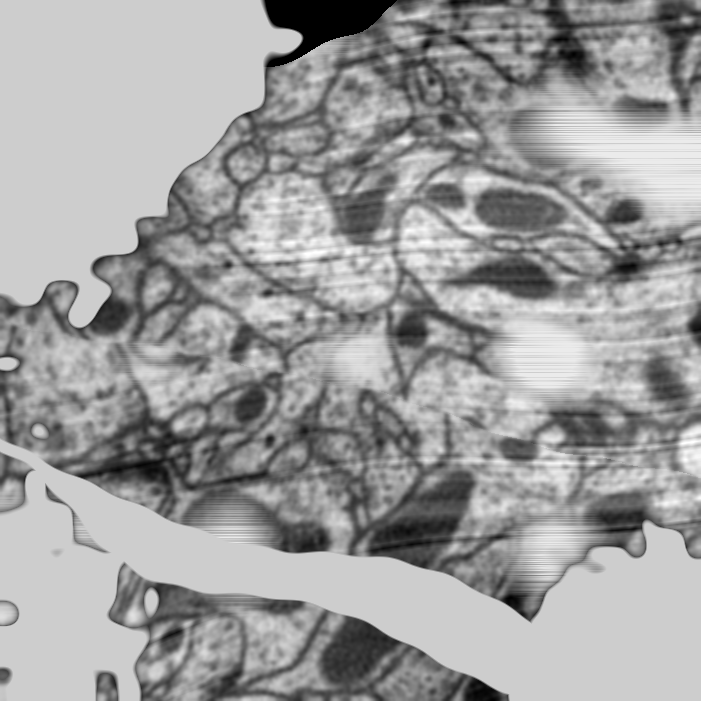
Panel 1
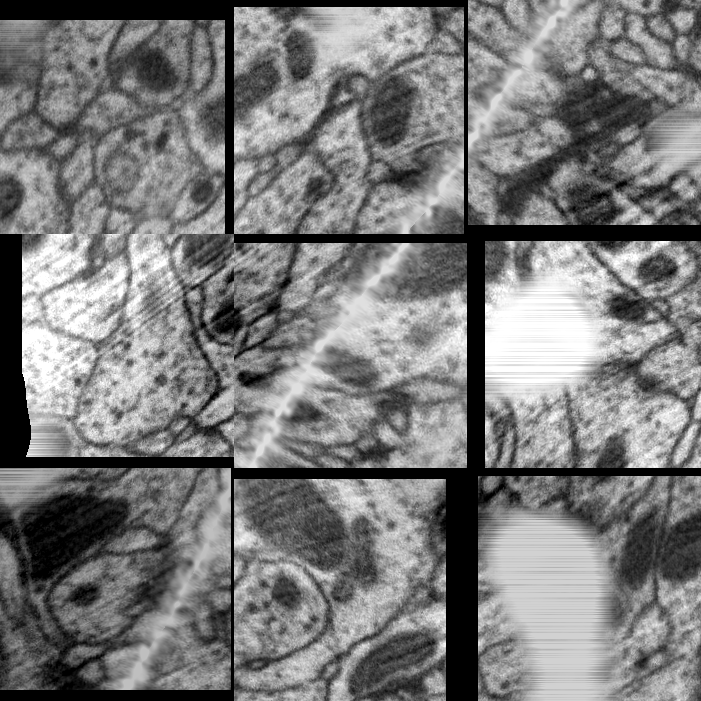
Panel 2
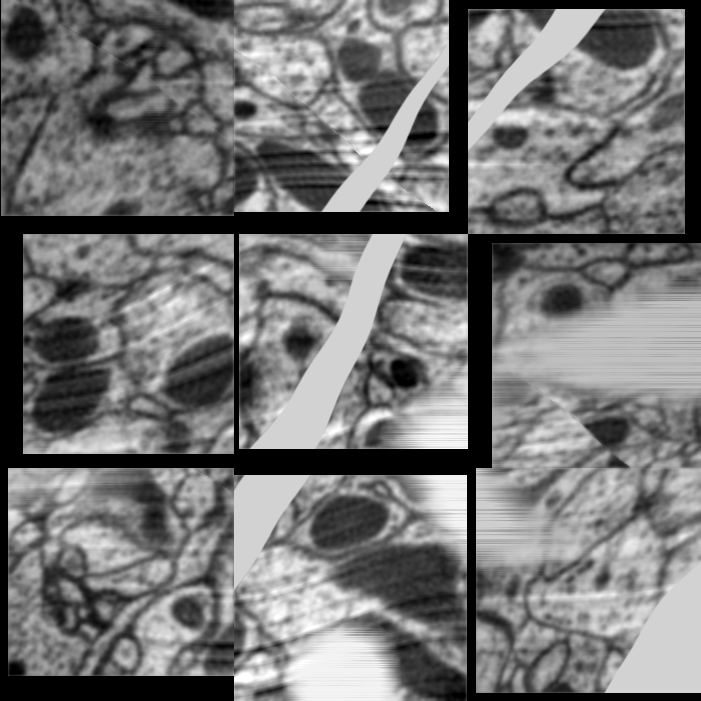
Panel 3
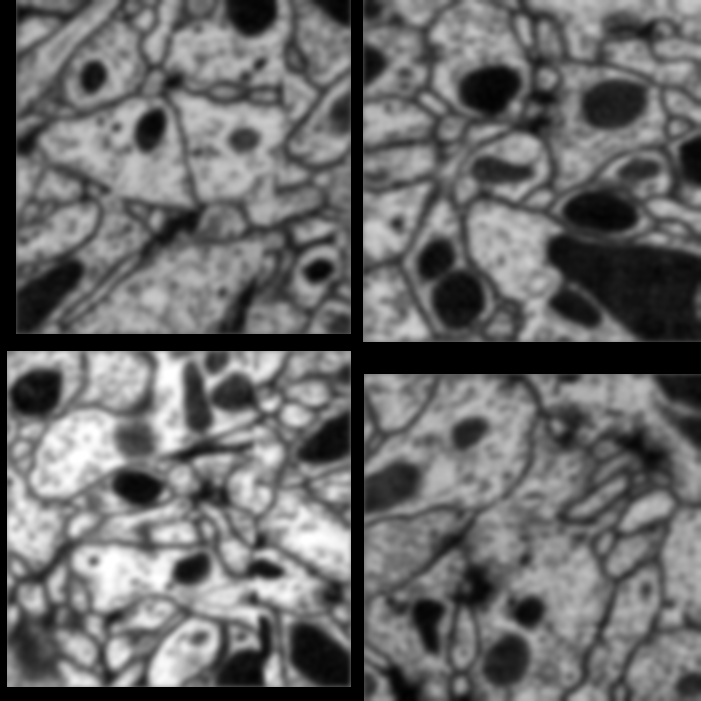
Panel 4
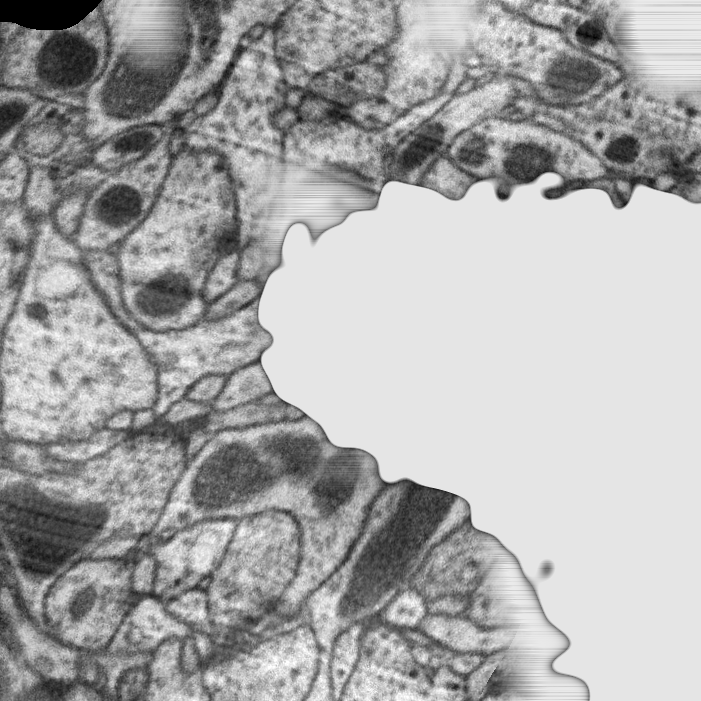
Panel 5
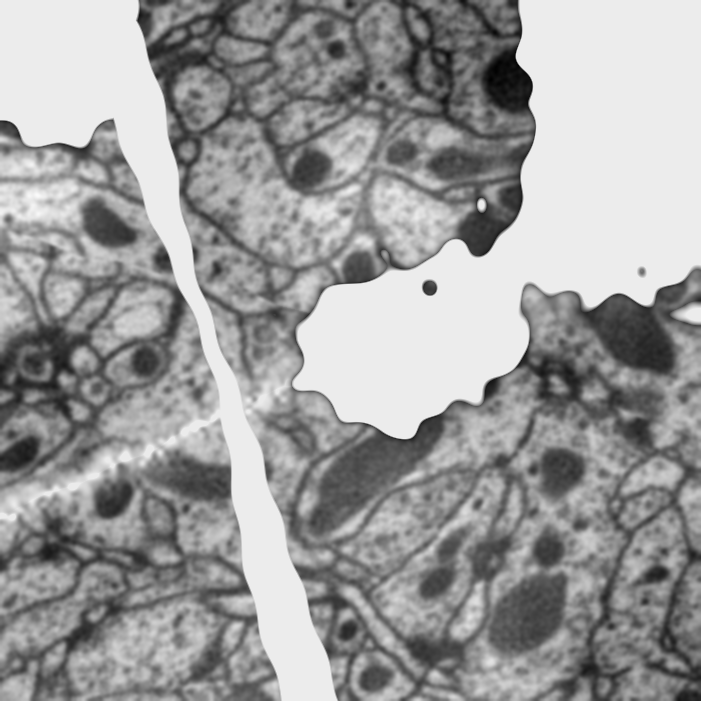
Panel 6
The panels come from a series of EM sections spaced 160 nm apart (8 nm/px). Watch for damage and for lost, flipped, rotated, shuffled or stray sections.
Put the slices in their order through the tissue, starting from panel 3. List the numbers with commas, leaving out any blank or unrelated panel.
3, 4, 6, 1, 5, 2

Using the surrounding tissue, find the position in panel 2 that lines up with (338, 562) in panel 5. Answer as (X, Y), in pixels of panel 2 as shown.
(359, 633)

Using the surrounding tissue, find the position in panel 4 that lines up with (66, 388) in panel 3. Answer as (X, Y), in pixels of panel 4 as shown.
(332, 429)

